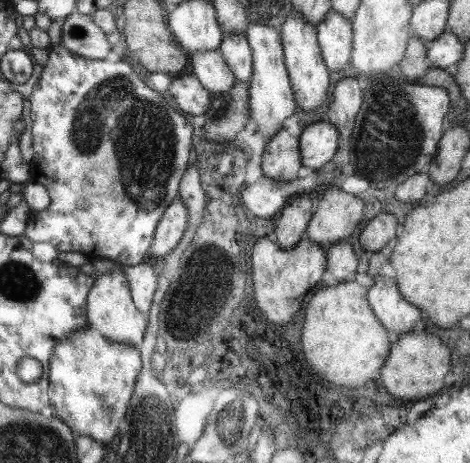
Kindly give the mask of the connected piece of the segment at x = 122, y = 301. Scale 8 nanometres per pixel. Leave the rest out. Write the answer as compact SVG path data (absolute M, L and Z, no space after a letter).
M113 265L111 270L106 270L100 276L94 277L93 286L90 288L86 300L88 308L86 316L89 326L98 330L110 342L130 344L130 346L140 344L142 334L145 332L146 316L141 315L134 307L126 274L120 270L120 266Z

